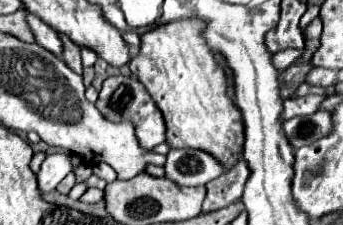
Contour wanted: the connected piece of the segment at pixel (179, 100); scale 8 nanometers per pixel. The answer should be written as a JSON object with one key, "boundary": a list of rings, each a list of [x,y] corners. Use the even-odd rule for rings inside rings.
{"boundary":[[[181,18],[179,22],[155,26],[141,36],[139,54],[129,66],[163,112],[169,146],[207,150],[229,170],[241,156],[243,116],[227,94],[225,72],[215,62],[207,42],[203,42],[203,30],[205,22],[201,18]]]}

